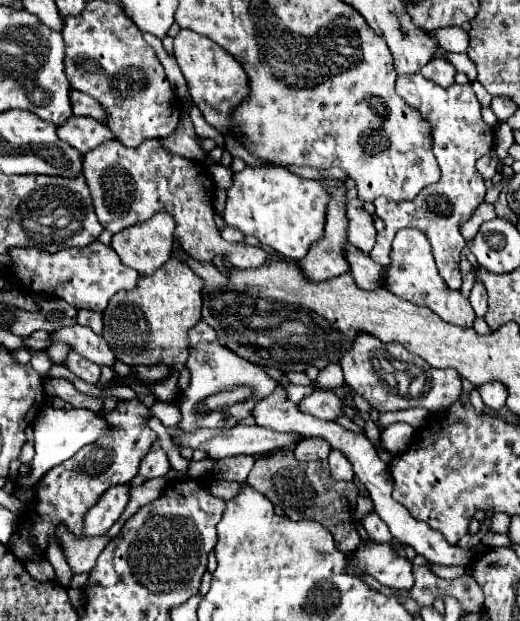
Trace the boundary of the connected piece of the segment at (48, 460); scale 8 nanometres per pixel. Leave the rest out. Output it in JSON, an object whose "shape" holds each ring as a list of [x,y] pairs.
{"shape":[[[42,407],[38,417],[34,419],[34,449],[36,455],[32,459],[32,473],[28,477],[18,477],[18,483],[22,487],[32,487],[36,485],[42,475],[46,475],[52,467],[60,465],[62,461],[70,459],[80,447],[94,443],[102,435],[114,435],[114,427],[108,427],[106,419],[102,413],[90,411],[90,409],[56,409],[56,407]]]}

